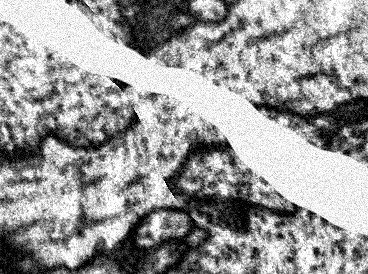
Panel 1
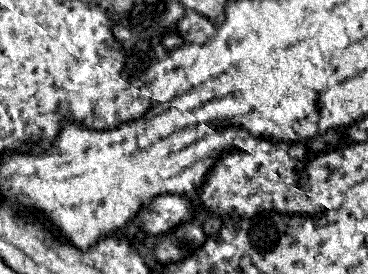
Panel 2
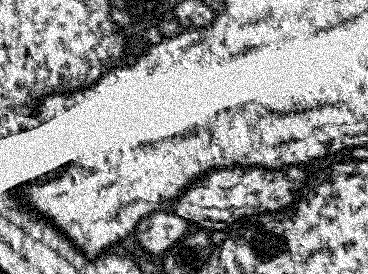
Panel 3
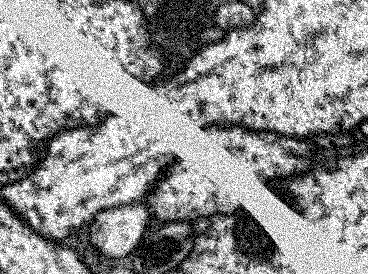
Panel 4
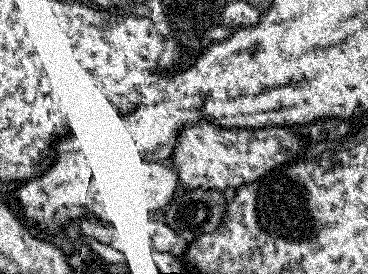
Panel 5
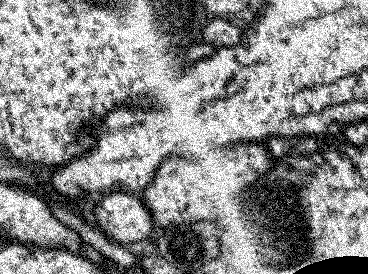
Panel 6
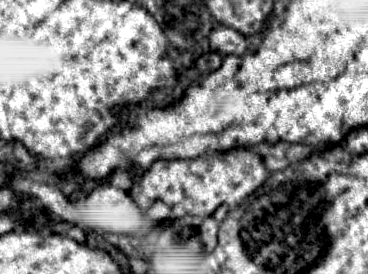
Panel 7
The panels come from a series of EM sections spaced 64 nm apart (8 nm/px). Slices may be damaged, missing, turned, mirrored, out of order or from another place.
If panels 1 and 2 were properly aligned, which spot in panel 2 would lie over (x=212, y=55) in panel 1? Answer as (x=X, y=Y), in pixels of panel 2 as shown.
(x=198, y=75)

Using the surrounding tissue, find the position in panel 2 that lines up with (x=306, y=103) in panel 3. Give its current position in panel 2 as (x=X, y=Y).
(x=290, y=67)

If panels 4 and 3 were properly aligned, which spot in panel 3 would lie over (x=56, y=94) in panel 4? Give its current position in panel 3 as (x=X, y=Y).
(x=53, y=47)

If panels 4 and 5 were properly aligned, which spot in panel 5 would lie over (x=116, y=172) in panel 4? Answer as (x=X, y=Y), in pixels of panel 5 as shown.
(x=150, y=132)

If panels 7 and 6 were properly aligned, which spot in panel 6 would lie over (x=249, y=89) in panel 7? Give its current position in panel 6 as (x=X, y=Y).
(x=245, y=82)

